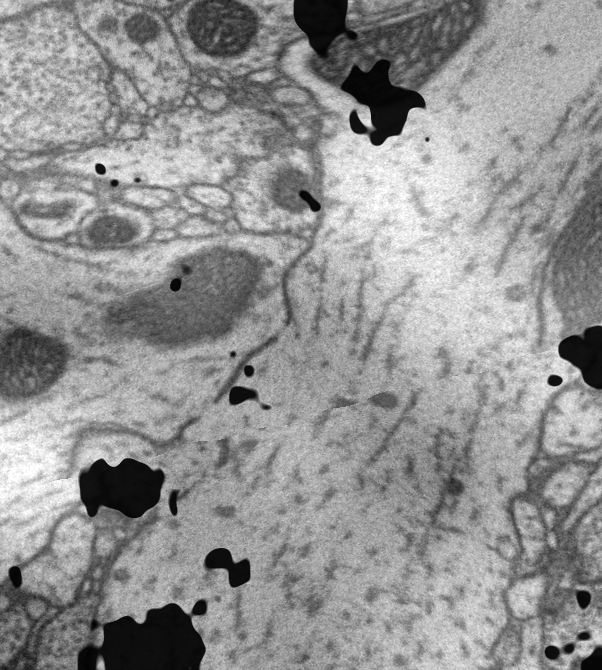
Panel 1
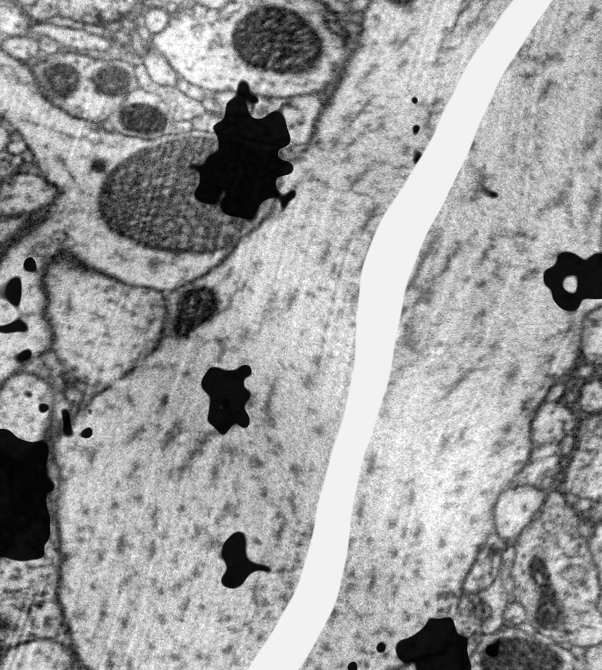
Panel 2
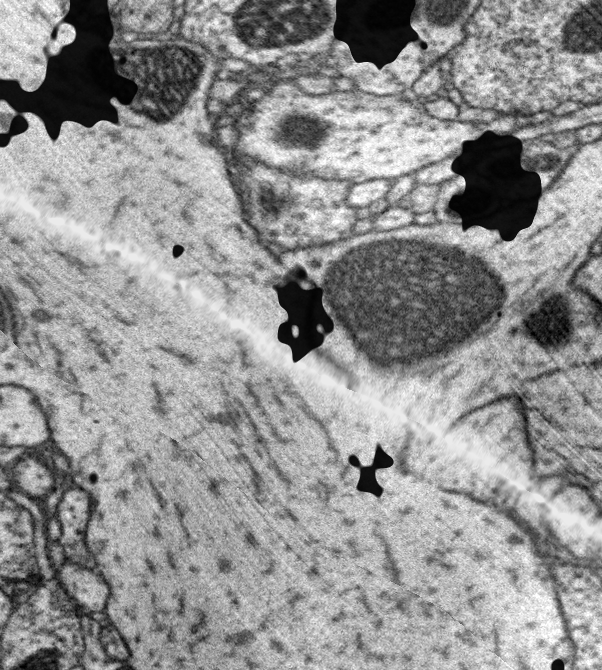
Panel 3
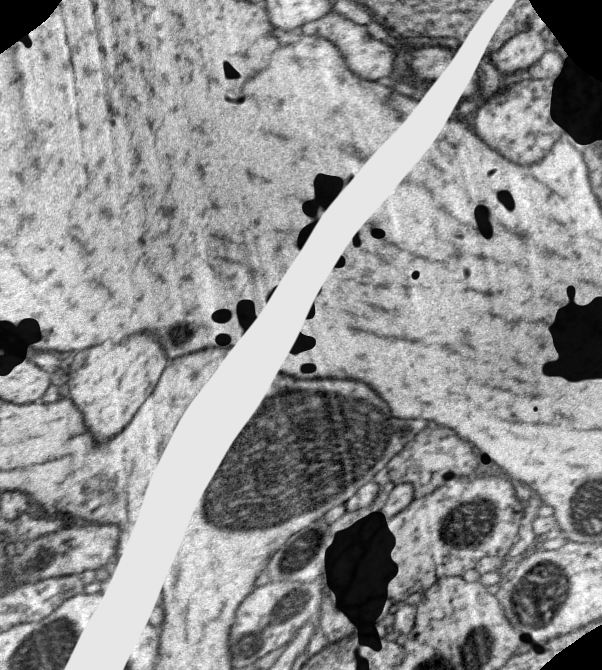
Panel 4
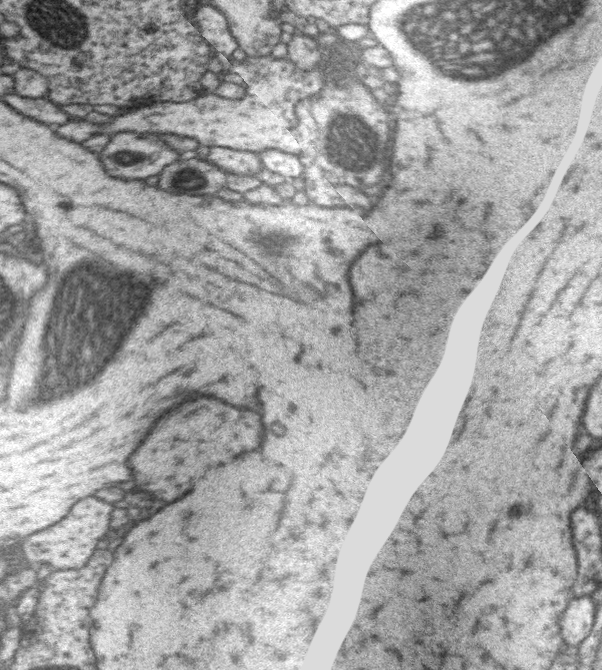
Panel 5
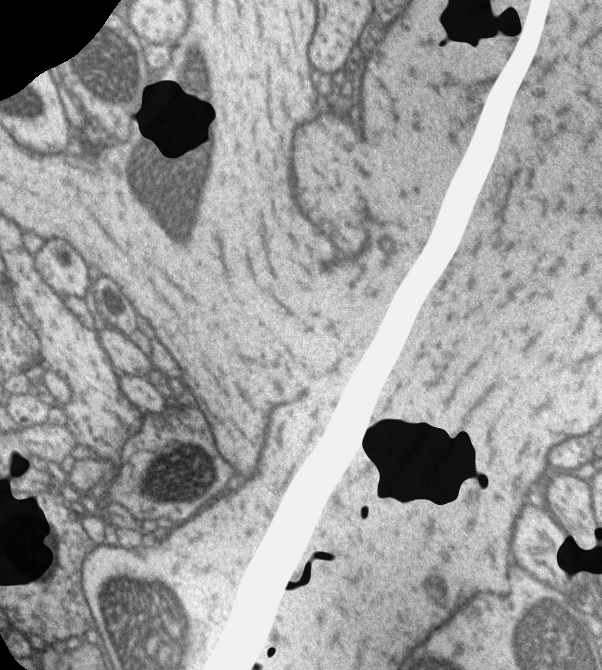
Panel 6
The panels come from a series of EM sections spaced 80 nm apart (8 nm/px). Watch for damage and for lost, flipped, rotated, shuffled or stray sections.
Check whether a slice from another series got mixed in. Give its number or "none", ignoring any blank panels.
none

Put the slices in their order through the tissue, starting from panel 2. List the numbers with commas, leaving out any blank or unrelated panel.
2, 4, 3, 1, 5, 6

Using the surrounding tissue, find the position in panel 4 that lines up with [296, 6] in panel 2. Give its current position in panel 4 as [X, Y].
[505, 537]

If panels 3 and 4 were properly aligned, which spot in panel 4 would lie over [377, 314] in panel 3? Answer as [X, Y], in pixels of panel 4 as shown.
[324, 428]

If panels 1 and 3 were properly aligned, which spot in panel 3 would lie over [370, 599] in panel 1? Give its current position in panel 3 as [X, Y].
[240, 623]

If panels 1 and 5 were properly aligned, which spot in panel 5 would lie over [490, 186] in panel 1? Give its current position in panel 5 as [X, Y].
[580, 179]

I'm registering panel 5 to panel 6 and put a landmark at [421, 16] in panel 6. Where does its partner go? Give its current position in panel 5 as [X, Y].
[109, 605]

